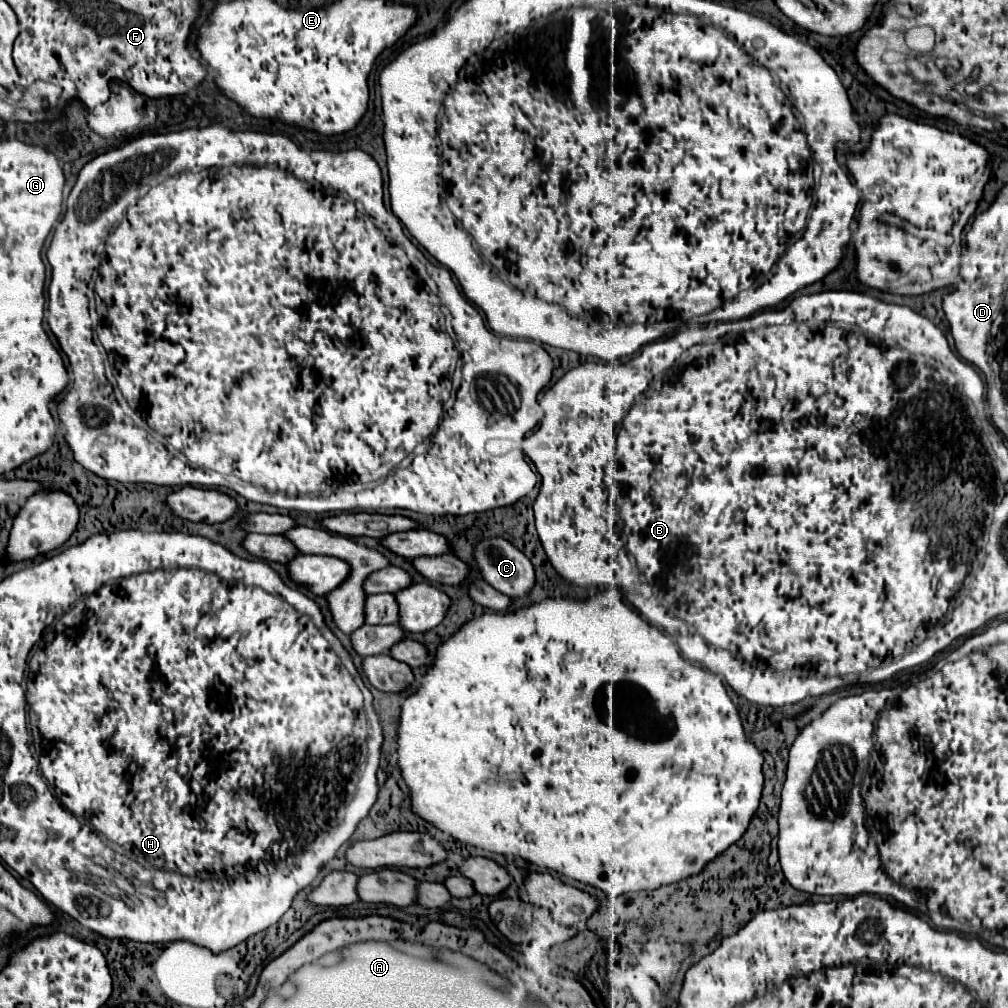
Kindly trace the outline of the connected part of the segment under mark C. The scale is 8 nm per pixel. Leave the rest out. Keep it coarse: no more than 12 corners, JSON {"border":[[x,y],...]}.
{"border":[[504,538],[474,550],[484,580],[510,598],[532,592],[532,562]]}

